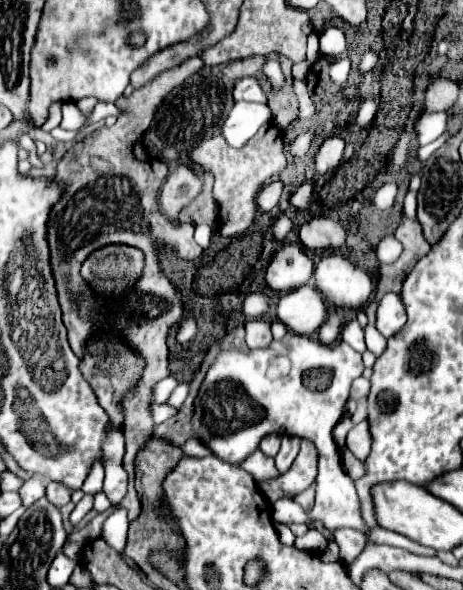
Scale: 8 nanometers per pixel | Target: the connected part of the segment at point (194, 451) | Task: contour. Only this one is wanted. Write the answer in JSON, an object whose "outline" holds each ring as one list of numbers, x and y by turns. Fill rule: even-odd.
{"outline":[[190,438,184,446,184,456,196,456,196,458,204,458,204,456,212,456,210,450,206,450,206,446,202,446,202,442,198,442,198,438]]}

